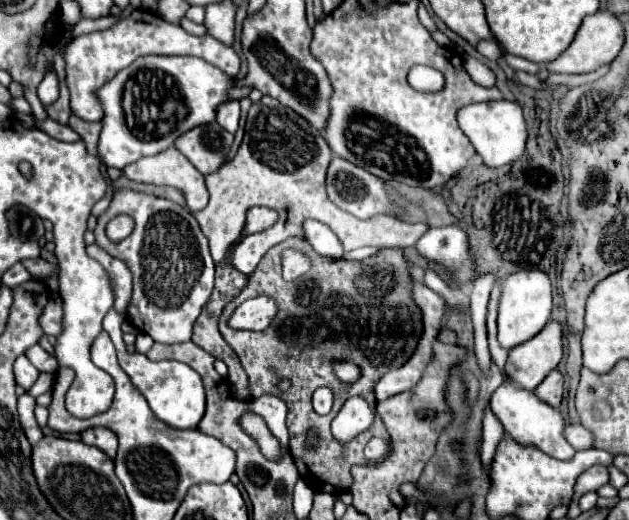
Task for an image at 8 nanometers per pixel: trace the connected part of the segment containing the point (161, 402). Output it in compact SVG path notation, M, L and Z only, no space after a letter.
M113 308L107 312L105 320L103 320L103 330L111 336L115 348L117 348L117 356L119 356L119 366L125 370L125 374L131 378L131 384L145 396L145 400L149 402L149 408L153 410L153 414L173 426L173 428L197 428L199 420L205 414L205 390L203 390L203 382L201 376L189 368L183 362L177 360L163 360L163 362L153 362L149 360L145 354L133 352L129 354L125 350L125 342L123 342L123 332L121 332L121 324L123 324L125 316L117 314Z

